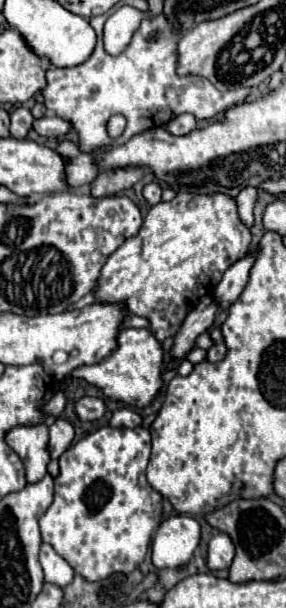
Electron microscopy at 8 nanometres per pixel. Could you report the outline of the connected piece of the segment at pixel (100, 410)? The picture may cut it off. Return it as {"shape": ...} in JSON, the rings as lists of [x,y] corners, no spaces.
{"shape":[[[84,397],[76,403],[76,413],[80,421],[96,421],[106,413],[106,405],[100,397]]]}

